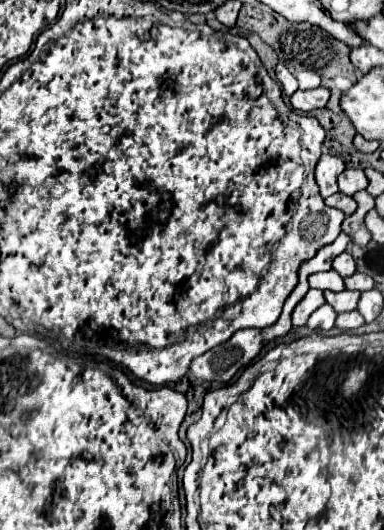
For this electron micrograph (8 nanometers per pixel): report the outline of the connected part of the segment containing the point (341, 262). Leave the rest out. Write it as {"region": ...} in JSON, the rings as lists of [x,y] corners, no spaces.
{"region":[[[345,252],[345,254],[337,256],[337,258],[333,260],[333,270],[337,270],[337,272],[339,272],[343,278],[345,278],[345,276],[351,276],[351,274],[355,274],[357,266],[355,266],[355,260],[353,260],[353,256],[351,256],[349,252]]]}

